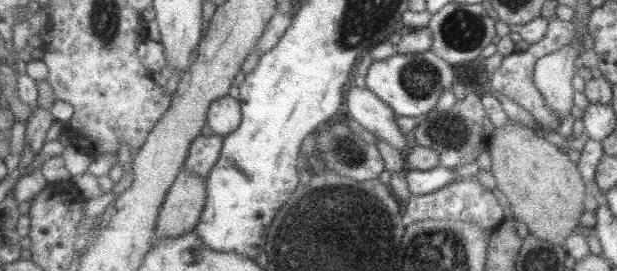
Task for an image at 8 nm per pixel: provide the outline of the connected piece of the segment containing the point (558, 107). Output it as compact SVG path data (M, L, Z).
M575 26L576 36L571 44L563 46L560 50L555 50L536 59L533 66L534 87L542 95L545 105L555 112L560 123L572 108L572 77L575 75L574 58L584 49L582 48L581 36L586 35L585 29Z

